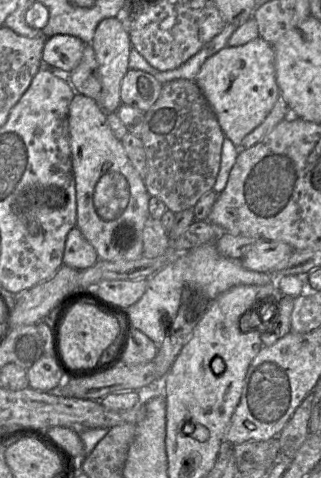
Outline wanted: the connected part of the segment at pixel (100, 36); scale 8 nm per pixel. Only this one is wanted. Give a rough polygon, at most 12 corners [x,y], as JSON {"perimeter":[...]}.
{"perimeter":[[116,17],[96,27],[91,46],[102,84],[105,113],[121,105],[131,42]]}

